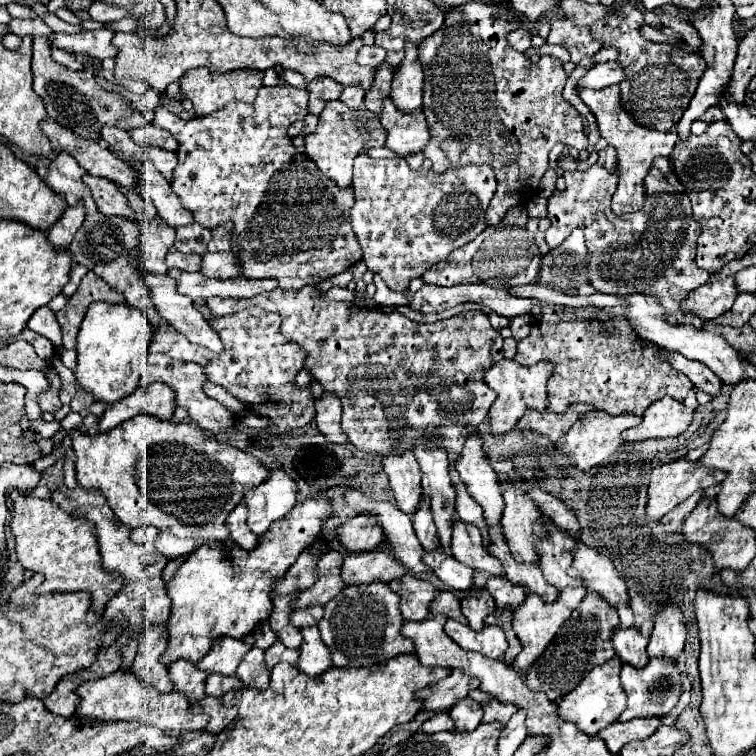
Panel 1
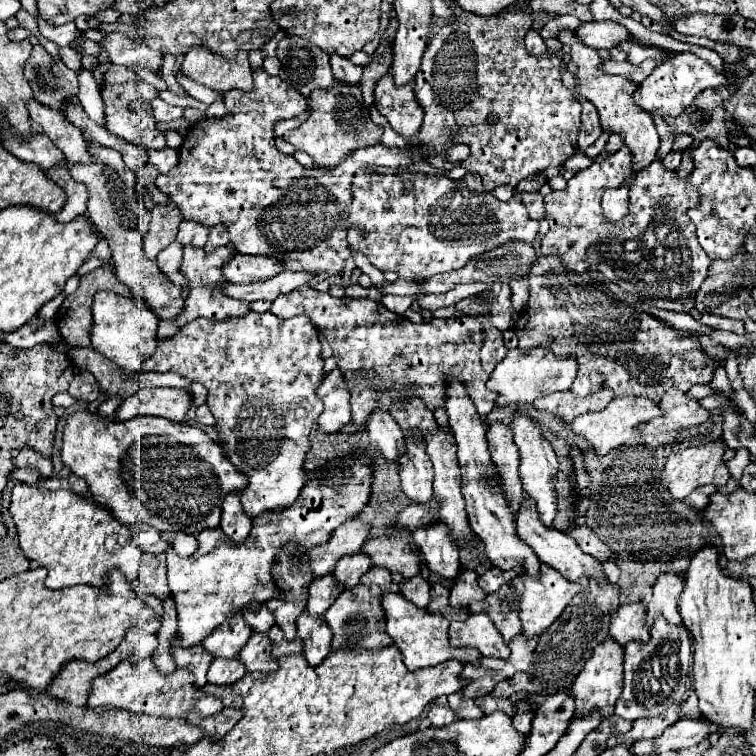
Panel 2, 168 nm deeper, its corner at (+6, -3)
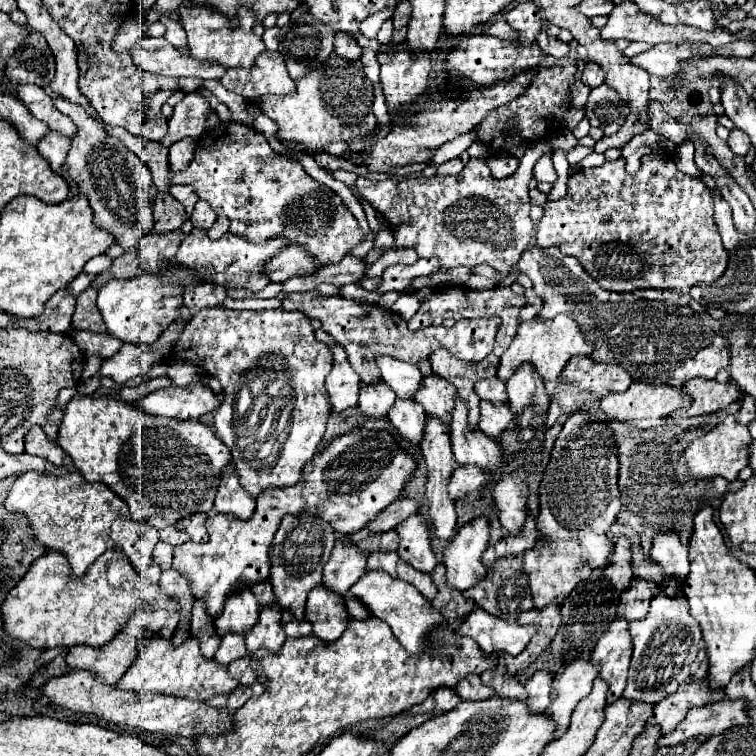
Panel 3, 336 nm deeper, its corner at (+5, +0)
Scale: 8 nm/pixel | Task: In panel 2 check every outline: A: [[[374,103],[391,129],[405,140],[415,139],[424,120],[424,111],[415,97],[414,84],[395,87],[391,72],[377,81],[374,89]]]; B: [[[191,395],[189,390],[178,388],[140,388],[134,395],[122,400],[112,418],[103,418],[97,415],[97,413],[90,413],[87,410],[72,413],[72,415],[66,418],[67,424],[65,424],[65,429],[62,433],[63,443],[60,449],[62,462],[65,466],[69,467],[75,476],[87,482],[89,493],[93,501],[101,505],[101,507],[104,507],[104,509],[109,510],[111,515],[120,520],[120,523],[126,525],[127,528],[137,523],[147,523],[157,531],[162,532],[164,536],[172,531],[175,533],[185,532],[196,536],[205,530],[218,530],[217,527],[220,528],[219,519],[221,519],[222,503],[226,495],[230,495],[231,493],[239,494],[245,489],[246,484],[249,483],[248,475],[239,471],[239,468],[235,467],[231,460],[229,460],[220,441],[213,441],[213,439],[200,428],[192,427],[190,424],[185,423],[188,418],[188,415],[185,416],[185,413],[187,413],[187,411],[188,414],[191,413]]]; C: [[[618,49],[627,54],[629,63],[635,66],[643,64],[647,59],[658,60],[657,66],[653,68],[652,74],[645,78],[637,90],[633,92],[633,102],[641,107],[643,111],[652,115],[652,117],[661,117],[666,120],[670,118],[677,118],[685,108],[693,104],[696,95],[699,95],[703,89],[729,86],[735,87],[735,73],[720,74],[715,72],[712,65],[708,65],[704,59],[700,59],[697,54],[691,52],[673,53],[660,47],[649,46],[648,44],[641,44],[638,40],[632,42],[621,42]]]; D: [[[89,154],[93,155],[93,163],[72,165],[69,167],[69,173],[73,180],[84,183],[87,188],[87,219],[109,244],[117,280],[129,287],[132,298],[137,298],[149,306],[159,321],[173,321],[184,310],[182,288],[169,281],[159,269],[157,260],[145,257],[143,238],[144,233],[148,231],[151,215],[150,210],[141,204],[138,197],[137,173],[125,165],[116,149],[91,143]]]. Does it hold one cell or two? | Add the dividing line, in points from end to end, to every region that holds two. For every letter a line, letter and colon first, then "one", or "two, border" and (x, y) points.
A: one
B: two, border (111, 419), (124, 421), (133, 416), (144, 414), (163, 416), (169, 420), (184, 423)
C: one
D: one

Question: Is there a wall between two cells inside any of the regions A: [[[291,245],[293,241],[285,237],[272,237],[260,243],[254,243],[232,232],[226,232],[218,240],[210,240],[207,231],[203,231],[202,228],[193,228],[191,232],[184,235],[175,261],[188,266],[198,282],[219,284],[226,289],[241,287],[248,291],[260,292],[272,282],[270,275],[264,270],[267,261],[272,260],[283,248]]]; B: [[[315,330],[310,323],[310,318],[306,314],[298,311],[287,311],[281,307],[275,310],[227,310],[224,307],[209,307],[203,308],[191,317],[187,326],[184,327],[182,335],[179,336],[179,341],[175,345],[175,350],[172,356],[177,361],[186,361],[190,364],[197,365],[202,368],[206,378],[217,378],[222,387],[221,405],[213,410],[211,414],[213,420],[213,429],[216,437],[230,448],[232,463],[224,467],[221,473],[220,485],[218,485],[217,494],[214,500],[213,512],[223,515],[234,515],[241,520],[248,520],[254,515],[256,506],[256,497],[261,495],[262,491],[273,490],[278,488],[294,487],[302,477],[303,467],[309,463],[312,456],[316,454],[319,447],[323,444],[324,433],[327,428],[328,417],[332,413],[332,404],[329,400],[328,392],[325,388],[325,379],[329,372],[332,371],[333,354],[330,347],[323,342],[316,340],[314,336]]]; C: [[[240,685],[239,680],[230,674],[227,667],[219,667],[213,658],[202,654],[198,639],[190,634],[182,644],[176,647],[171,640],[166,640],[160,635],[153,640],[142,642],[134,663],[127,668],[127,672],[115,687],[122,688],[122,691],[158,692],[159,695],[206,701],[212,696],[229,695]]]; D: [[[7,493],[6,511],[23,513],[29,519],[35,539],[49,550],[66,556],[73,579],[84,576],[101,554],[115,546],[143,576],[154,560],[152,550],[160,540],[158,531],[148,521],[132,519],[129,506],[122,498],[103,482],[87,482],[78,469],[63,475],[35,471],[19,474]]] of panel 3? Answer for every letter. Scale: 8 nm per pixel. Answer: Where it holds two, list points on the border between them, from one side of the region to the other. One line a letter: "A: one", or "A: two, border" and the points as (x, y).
A: one
B: two, border (232, 462), (237, 472), (238, 481), (255, 498)
C: one
D: one

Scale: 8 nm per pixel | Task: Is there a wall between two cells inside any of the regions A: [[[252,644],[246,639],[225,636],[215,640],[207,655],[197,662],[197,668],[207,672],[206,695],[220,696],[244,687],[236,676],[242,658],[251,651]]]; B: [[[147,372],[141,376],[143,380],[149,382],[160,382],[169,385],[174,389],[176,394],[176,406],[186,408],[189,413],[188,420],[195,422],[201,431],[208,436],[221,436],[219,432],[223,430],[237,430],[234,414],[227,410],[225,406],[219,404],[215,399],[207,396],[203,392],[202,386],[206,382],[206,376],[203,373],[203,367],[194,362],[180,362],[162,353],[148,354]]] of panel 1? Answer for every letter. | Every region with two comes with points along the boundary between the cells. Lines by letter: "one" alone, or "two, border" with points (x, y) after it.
A: two, border (208, 675), (213, 672), (235, 675)
B: one

